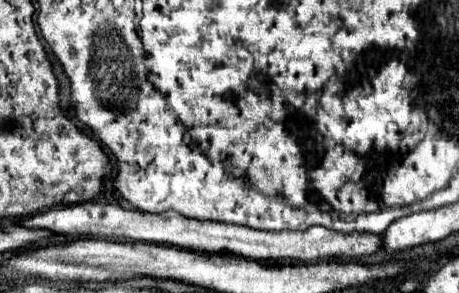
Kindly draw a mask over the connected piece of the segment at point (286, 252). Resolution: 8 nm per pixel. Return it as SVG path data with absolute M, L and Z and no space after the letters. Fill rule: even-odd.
M88 201L82 205L50 209L46 213L34 215L26 219L22 225L32 229L50 229L60 235L82 237L82 239L134 239L134 241L150 241L164 243L182 249L194 251L222 251L230 255L242 255L246 259L282 259L282 261L302 261L312 263L326 257L362 257L380 249L380 237L372 233L350 233L342 235L336 231L328 231L324 227L310 227L304 233L296 231L256 231L242 225L220 223L220 221L196 221L186 219L174 211L166 213L142 213L142 211L126 211L118 205L106 205Z

